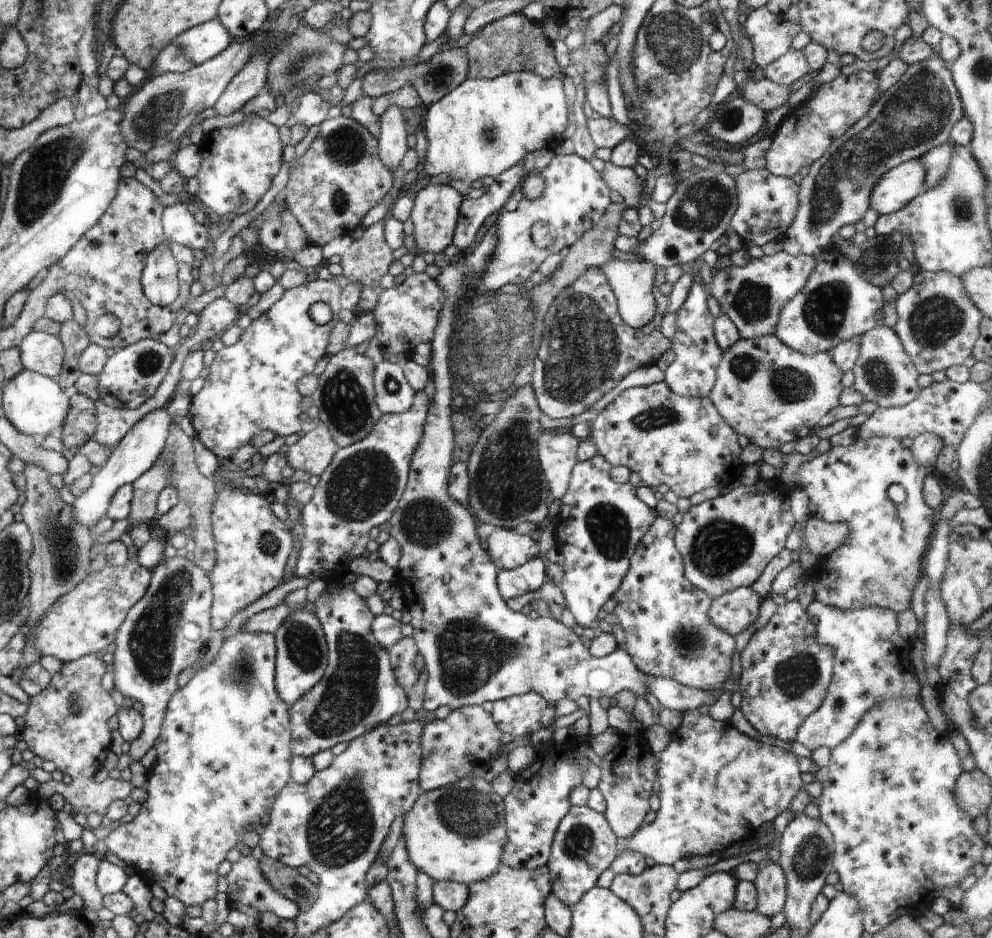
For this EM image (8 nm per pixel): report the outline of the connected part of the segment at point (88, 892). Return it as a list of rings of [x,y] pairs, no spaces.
[[[85,853],[75,861],[70,871],[72,876],[70,887],[78,896],[82,896],[85,904],[83,908],[88,909],[90,916],[94,916],[103,904],[103,894],[95,883],[100,861],[95,855]]]

